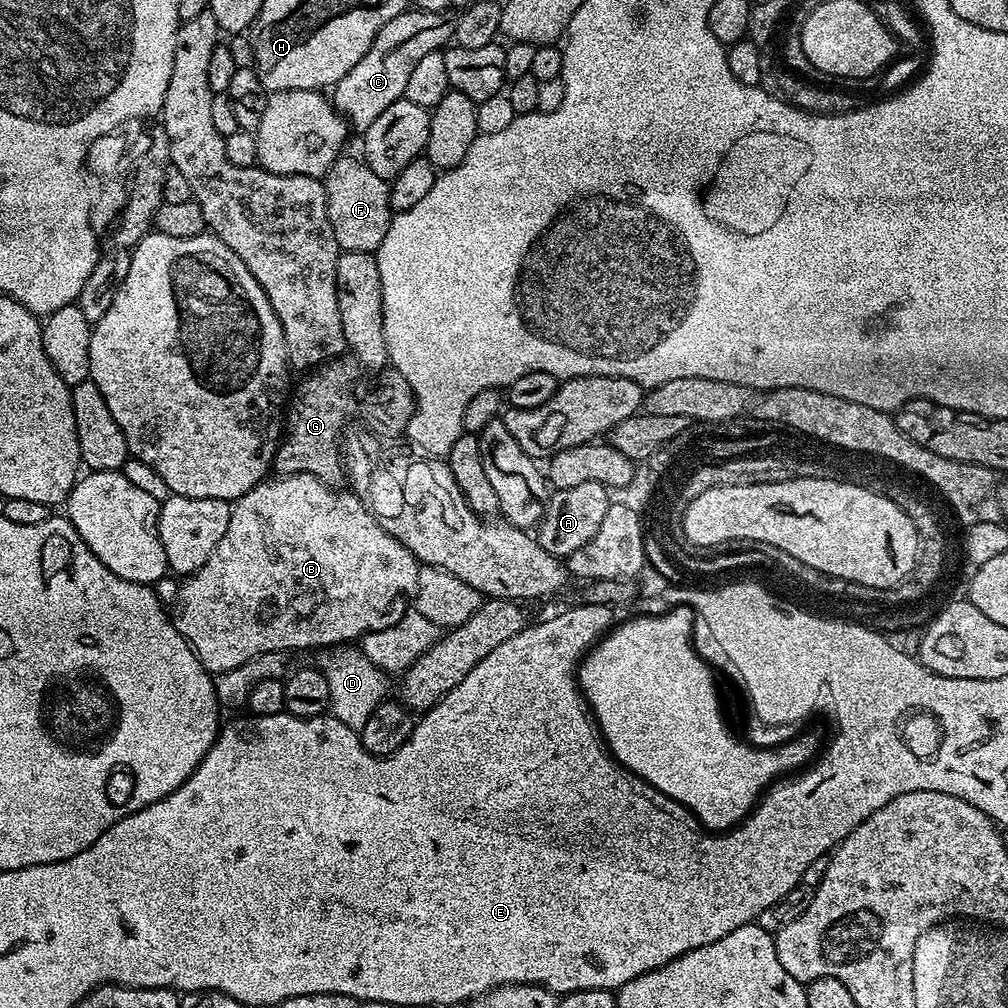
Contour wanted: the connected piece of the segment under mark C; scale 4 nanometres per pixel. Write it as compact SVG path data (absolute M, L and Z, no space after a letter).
M409 10L398 14L398 18L390 18L390 22L378 30L370 50L362 54L362 62L358 62L358 66L342 77L330 92L332 105L353 129L370 127L382 110L404 99L406 82L414 66L418 66L419 60L426 58L426 54L441 51L453 39L454 24L448 18L442 12Z

